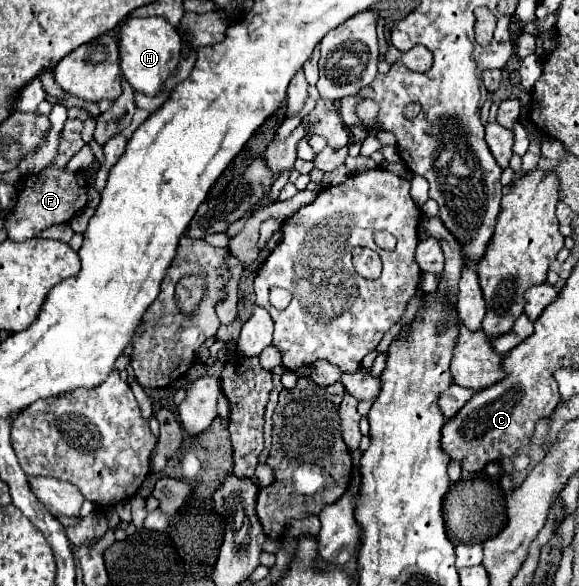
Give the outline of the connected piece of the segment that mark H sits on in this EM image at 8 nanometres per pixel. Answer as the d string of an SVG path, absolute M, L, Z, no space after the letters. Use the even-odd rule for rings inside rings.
M126 18L118 24L118 48L120 70L124 78L130 82L130 86L142 94L156 96L162 90L164 80L176 70L180 62L182 38L166 18Z

